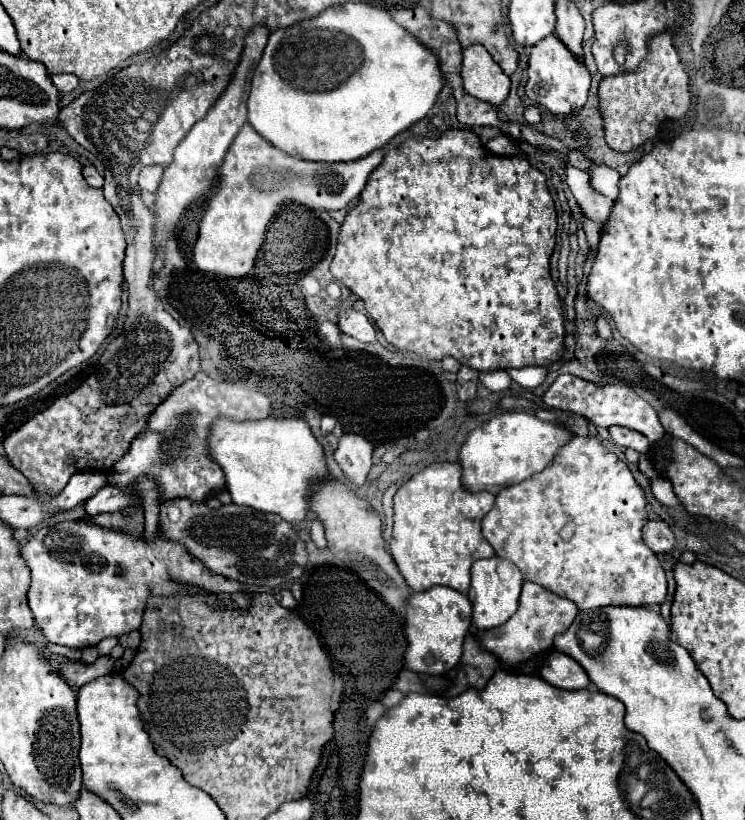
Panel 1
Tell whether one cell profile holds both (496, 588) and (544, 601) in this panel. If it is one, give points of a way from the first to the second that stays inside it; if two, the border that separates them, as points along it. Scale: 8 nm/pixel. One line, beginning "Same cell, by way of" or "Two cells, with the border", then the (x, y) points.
Two cells, with the border (473, 628), (494, 629), (506, 623), (507, 619), (517, 610), (524, 580)

